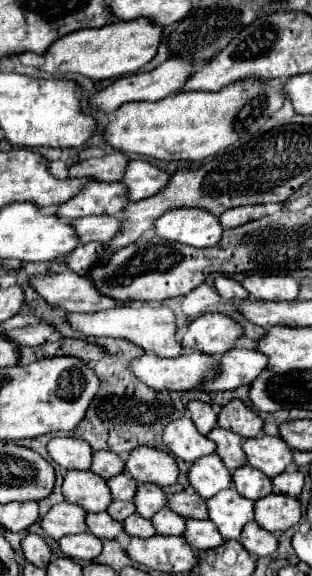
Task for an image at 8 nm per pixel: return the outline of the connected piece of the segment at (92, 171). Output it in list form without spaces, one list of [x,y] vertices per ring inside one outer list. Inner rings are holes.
[[[119,151],[97,157],[97,159],[87,159],[81,163],[75,163],[69,167],[69,177],[89,177],[93,181],[105,181],[105,183],[113,183],[119,181],[123,177],[127,165],[127,157]]]

